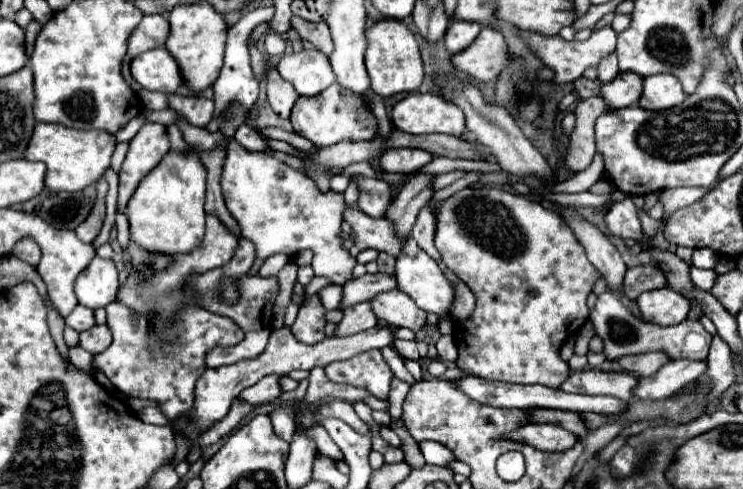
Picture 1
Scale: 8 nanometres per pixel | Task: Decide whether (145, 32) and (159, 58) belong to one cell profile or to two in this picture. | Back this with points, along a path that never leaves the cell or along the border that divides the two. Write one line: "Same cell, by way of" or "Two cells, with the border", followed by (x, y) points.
Two cells, with the border (142, 88), (131, 76), (131, 62), (139, 54), (143, 54), (143, 52), (164, 47)

